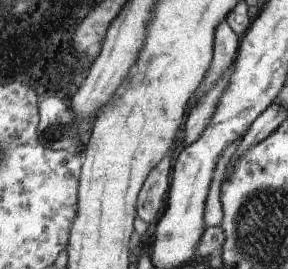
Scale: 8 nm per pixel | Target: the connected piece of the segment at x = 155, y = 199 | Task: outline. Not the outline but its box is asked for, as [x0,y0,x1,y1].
[138,156,175,223]

